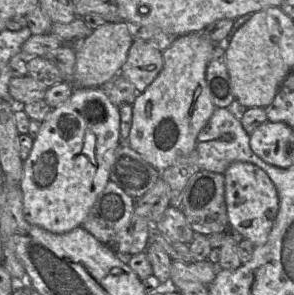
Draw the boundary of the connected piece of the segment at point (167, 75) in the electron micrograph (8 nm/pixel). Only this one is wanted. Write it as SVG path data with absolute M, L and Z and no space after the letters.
M202 33L176 37L171 46L162 51L162 70L133 103L127 142L158 171L195 150L198 134L213 115L215 106L206 83L206 68L214 49L215 44Z

